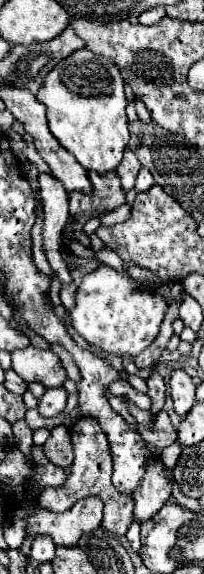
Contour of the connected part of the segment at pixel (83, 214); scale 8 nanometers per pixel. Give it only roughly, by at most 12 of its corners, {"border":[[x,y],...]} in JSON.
{"border":[[115,172],[89,174],[93,194],[71,194],[69,214],[75,232],[69,242],[89,246],[83,224],[125,204],[125,190]]}

